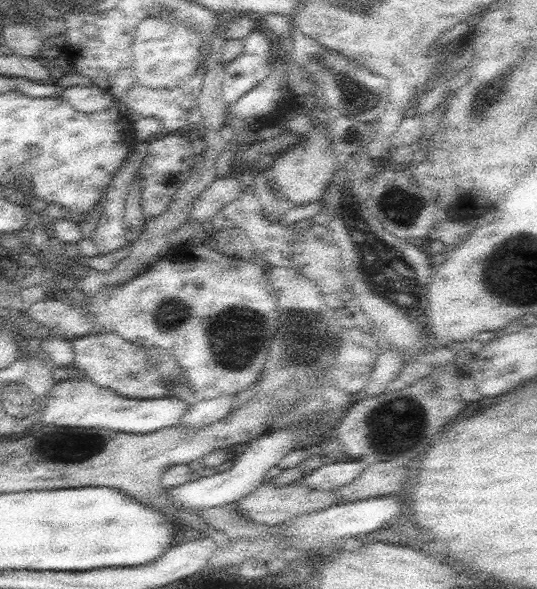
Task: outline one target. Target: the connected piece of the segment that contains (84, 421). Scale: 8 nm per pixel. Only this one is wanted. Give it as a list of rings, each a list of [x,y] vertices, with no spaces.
[[[83,374],[60,380],[51,388],[48,405],[39,425],[53,425],[63,428],[109,429],[116,433],[145,434],[180,423],[189,405],[177,397],[133,400],[124,398],[113,389],[101,387]]]

